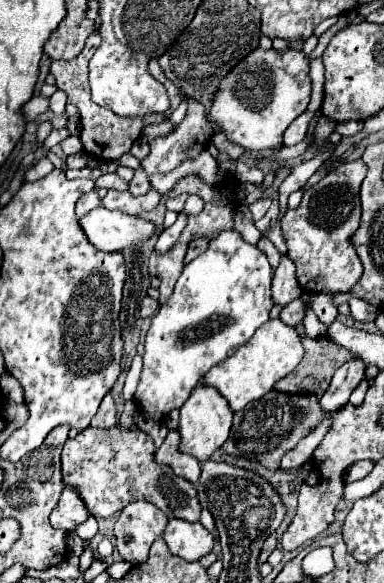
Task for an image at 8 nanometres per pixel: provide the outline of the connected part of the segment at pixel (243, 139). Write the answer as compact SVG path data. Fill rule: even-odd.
M257 46L219 82L209 114L231 144L249 152L277 150L283 146L287 126L305 112L309 96L309 56L303 50L263 50Z

